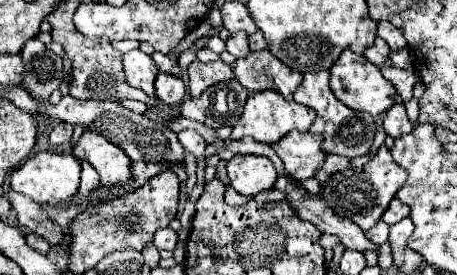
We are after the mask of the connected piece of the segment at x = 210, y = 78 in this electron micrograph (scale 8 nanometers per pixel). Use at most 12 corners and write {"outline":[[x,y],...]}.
{"outline":[[193,61],[189,97],[199,97],[215,83],[231,81],[227,63]]}

